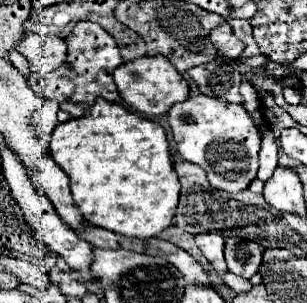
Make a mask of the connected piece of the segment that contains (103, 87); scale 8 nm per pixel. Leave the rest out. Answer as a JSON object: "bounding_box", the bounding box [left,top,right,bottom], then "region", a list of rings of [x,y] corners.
{"bounding_box":[28,21,124,117],"region":[[[80,21],[66,37],[66,45],[68,45],[68,57],[64,67],[48,75],[28,77],[28,83],[34,87],[34,91],[44,99],[56,99],[60,103],[60,109],[70,113],[70,117],[82,117],[84,111],[92,107],[96,97],[102,97],[106,101],[116,101],[120,95],[114,85],[112,71],[120,67],[120,63],[124,63],[120,57],[120,49],[116,47],[116,41],[98,23]]]}

